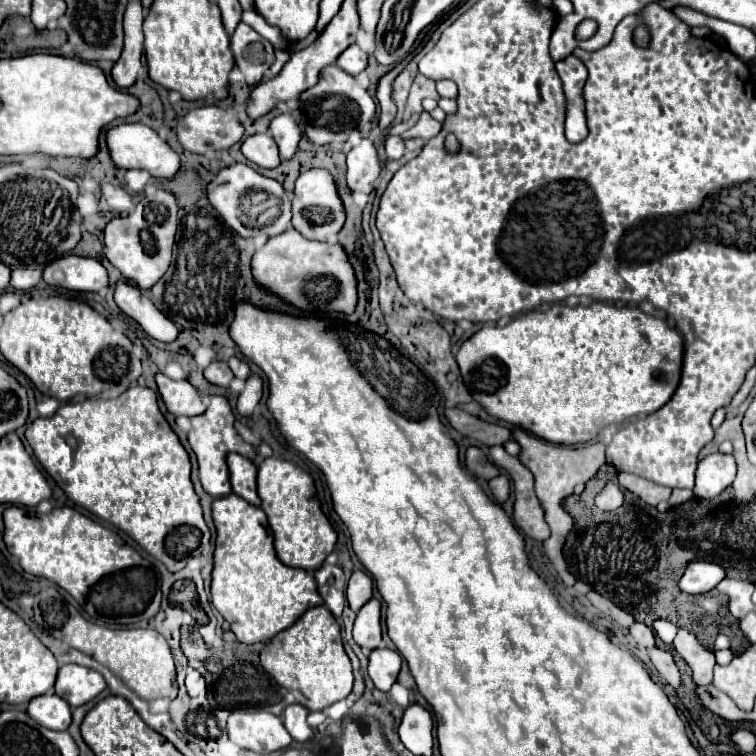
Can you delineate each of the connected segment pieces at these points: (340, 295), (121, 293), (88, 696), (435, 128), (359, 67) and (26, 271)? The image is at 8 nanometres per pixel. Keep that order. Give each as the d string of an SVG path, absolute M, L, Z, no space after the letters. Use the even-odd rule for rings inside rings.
M287 228L283 234L269 238L267 244L259 252L255 252L251 270L259 288L271 292L273 296L287 302L301 314L341 312L349 316L355 310L357 304L355 272L347 260L345 250L337 244L311 242L303 238L297 230ZM307 280L311 282L309 296L305 294Z
M117 282L115 286L115 302L121 308L121 312L125 312L127 316L131 316L133 320L139 322L139 326L155 340L161 342L173 342L177 338L177 326L163 316L157 306L139 292L137 286L131 286L127 282Z
M65 664L59 668L55 694L65 698L73 708L77 708L101 694L105 686L107 682L99 672L79 664Z
M423 112L421 118L417 120L417 124L411 126L411 128L403 134L403 138L405 138L405 140L407 140L407 138L423 138L423 140L429 140L429 138L437 136L441 130L443 130L443 124L437 122L437 120L433 120L427 112Z
M351 44L339 58L337 58L337 66L343 68L347 74L355 76L359 72L363 72L367 68L367 54L357 46Z
M19 266L11 272L11 282L9 286L15 290L27 290L31 286L35 286L41 280L41 270L35 268L27 268L27 266Z

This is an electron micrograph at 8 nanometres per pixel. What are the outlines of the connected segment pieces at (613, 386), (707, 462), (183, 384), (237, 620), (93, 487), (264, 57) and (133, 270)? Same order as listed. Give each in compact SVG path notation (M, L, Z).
M593 302L591 306L561 306L555 304L549 312L527 312L515 320L511 320L507 326L483 326L481 330L477 330L469 340L463 342L459 354L457 354L457 364L461 368L461 376L465 386L469 388L469 392L473 394L473 400L479 402L483 406L483 410L493 416L495 420L501 420L505 424L511 426L519 426L523 430L527 430L529 434L535 434L547 442L553 444L563 444L563 446L575 446L575 444L585 444L593 438L597 438L597 434L609 426L609 424L621 424L623 420L631 418L631 416L639 416L639 414L653 414L655 410L659 410L675 392L677 384L679 384L679 376L681 376L681 360L683 360L683 338L681 334L667 326L665 320L643 314L639 308L617 308L617 306L609 306L609 304L601 304L601 302Z
M709 454L705 456L697 466L697 478L695 478L695 496L711 500L719 496L727 486L731 486L735 480L735 460L731 454Z
M157 374L157 388L165 406L175 416L199 416L205 412L205 404L199 392L187 380L171 380L165 374Z
M229 494L225 498L217 498L213 502L213 522L217 530L215 540L215 568L213 568L213 582L211 582L211 602L219 610L219 614L231 624L231 630L243 644L255 644L261 640L269 640L281 630L293 626L301 614L309 608L323 604L319 598L315 578L311 572L303 568L285 566L273 548L273 534L269 530L265 512L261 508L251 506L237 494Z
M135 386L123 392L119 398L111 400L113 402L89 398L79 404L67 402L53 416L33 420L25 430L25 438L45 472L63 488L63 492L75 504L89 510L97 518L117 526L129 538L133 538L147 554L163 562L171 572L177 572L185 566L185 562L171 558L165 550L167 534L183 524L199 528L201 534L209 532L201 514L199 496L195 494L191 484L189 454L181 446L165 416L159 412L157 394L151 388Z
M243 22L237 26L231 38L231 50L235 54L235 64L245 74L249 86L257 86L275 60L271 42Z
M157 188L153 194L145 194L135 210L125 218L113 218L105 228L105 256L121 270L121 274L135 282L141 290L153 288L169 270L173 258L173 244L177 232L177 202L167 190Z

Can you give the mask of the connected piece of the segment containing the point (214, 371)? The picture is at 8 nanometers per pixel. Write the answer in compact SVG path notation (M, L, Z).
M217 360L217 362L209 364L209 368L205 370L205 378L207 378L211 384L217 384L217 386L225 386L225 388L227 388L235 376L233 376L231 368L227 366L227 362L219 362L219 360Z

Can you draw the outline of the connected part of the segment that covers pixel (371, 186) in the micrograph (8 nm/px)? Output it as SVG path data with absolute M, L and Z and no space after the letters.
M361 140L347 154L347 184L353 192L373 192L381 176L379 156L371 140Z

